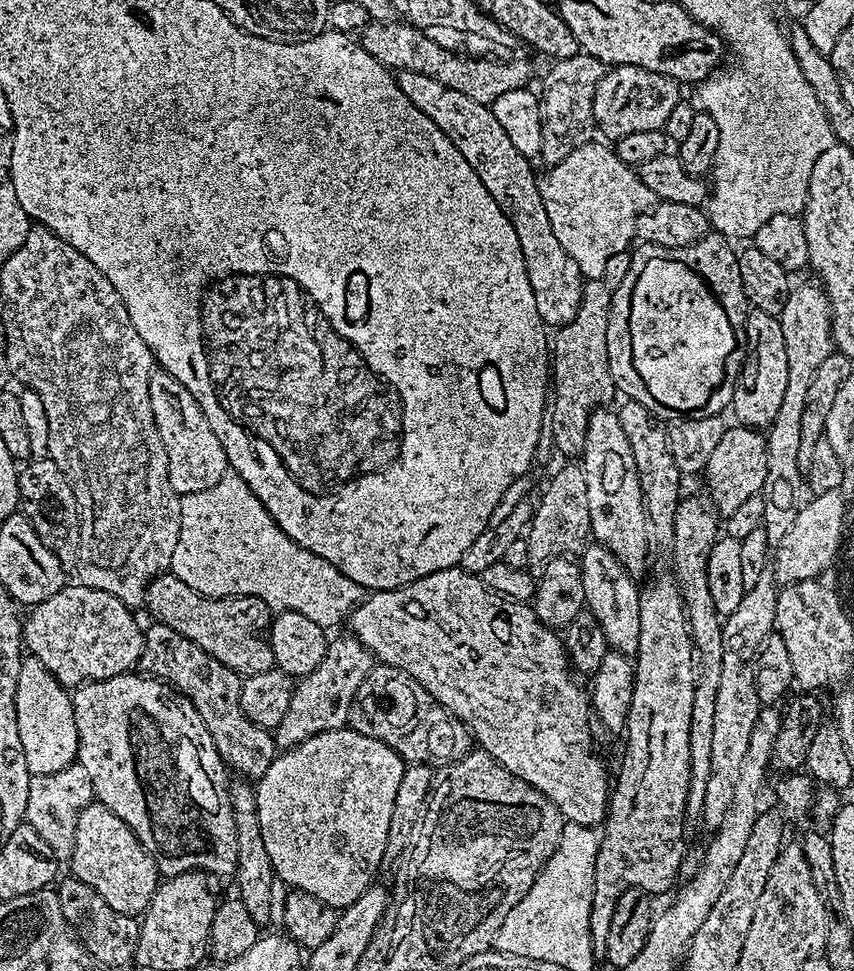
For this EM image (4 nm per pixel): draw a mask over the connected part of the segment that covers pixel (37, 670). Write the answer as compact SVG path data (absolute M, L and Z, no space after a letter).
M31 666L20 676L20 686L16 686L16 717L18 718L18 737L21 738L21 750L26 760L29 773L33 775L57 775L77 763L76 751L80 745L74 700L62 686L57 683L52 673L39 666Z

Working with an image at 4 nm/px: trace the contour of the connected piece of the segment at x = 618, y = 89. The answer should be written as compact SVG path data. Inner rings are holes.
M629 64L609 67L594 90L592 118L595 127L600 127L611 138L638 134L638 130L663 128L666 118L670 118L670 110L681 103L680 91L682 88L677 81L657 72Z

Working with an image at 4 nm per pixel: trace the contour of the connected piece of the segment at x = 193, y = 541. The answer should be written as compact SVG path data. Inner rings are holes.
M235 474L223 476L218 486L210 490L180 497L180 537L170 572L201 597L253 596L263 602L265 609L284 612L289 608L292 614L299 614L321 626L327 625L340 599L348 600L362 592L360 585L347 580L334 566L298 547L272 521L260 499Z

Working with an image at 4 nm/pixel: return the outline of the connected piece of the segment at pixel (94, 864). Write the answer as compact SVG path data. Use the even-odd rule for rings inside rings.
M92 802L79 811L70 861L71 875L86 886L98 890L98 894L110 902L116 913L140 914L149 907L153 893L152 876L144 872L148 868L147 863L146 853L137 842L136 835L103 804Z

